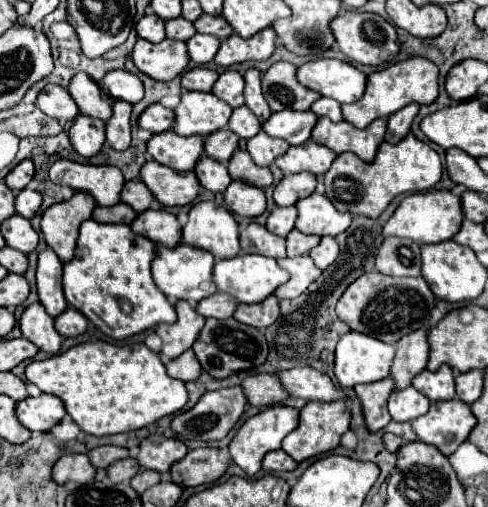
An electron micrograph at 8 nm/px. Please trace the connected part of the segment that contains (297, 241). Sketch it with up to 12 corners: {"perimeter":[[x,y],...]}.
{"perimeter":[[299,230],[287,236],[287,256],[307,254],[321,238],[305,236]]}

